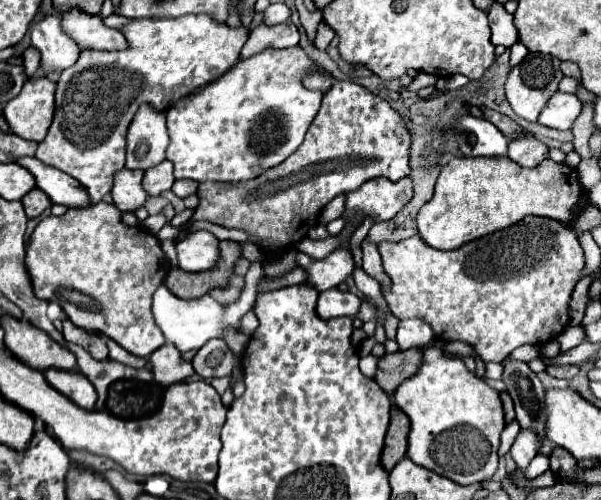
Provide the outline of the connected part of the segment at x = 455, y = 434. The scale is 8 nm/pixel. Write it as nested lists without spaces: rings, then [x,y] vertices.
[[[442,342],[424,350],[418,372],[394,390],[392,404],[410,420],[406,458],[412,458],[414,464],[432,470],[444,478],[450,478],[456,484],[474,484],[492,478],[498,468],[500,434],[506,426],[500,396],[484,380],[476,378],[476,374],[472,374],[460,358],[446,358]]]

